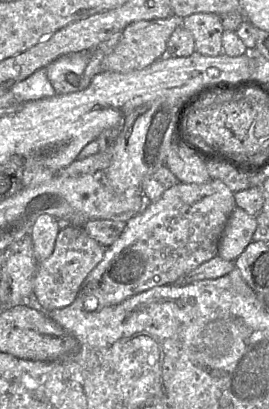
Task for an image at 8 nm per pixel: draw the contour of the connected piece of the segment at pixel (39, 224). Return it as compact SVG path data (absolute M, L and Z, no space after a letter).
M48 214L38 216L30 229L35 259L41 262L54 251L56 238L61 230L58 218Z

